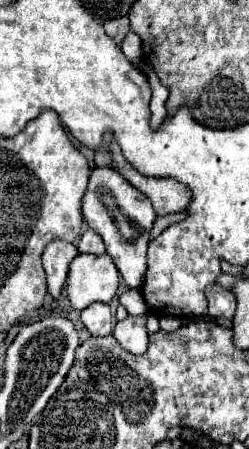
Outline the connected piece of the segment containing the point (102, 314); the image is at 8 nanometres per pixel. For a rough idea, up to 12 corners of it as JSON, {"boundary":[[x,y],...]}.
{"boundary":[[93,303],[81,311],[81,321],[95,337],[113,329],[107,303]]}

